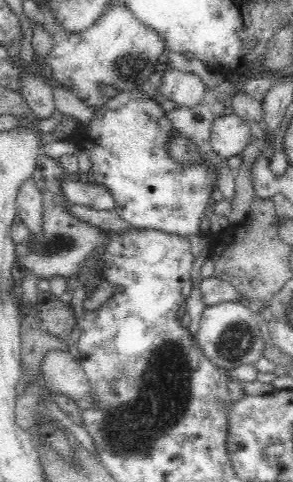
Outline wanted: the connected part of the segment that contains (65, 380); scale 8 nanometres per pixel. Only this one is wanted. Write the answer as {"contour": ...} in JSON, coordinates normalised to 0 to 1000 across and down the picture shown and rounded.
{"contour":[[[177,726],[147,743],[137,774],[171,811],[276,832],[311,828],[307,790],[283,759],[239,732]]]}

